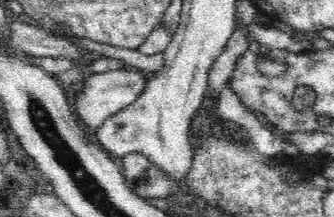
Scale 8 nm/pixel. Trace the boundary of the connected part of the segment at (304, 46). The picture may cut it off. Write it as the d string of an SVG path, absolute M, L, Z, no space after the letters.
M252 23L248 25L248 31L256 42L270 50L282 49L296 54L306 54L313 49L312 41L308 39L296 40L288 33L274 29L274 27L266 27L264 24L256 25L256 23Z

